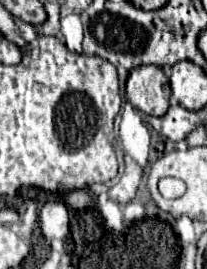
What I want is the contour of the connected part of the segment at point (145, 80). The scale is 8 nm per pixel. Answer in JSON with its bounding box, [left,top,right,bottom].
[126,65,168,117]

